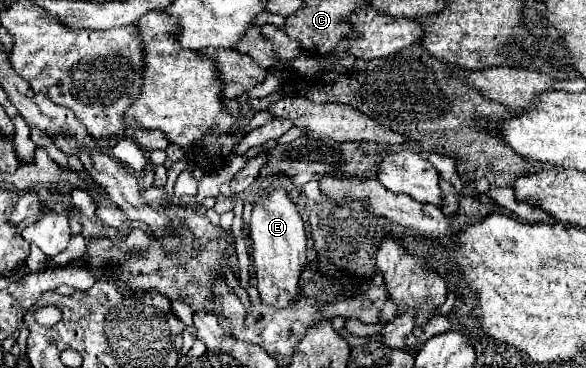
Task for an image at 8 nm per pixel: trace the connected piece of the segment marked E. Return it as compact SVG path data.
M276 188L272 194L266 194L264 202L258 202L252 212L250 220L250 238L254 242L254 268L256 268L256 288L260 292L260 298L264 304L274 308L288 308L294 306L300 300L300 274L306 268L306 234L304 234L304 222L294 206L294 202L288 198L286 190Z

